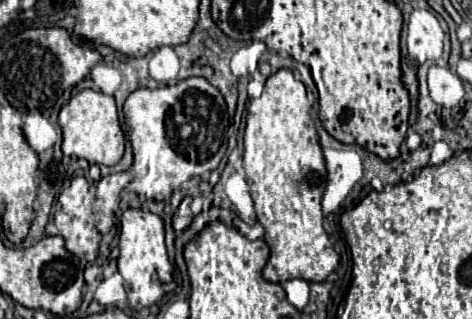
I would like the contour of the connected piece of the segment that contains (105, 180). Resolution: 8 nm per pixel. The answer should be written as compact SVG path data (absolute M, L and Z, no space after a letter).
M130 171L112 173L100 179L94 203L94 219L96 219L96 229L100 233L108 233L110 227L114 225L114 213L120 203L120 193L130 181L132 181Z

